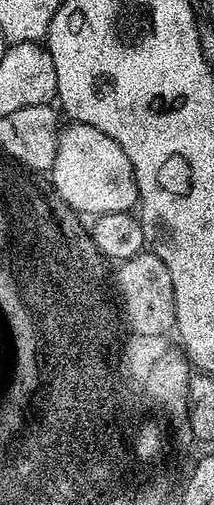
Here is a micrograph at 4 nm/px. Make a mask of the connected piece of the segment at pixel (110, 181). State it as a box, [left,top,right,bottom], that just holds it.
[50,121,139,217]

